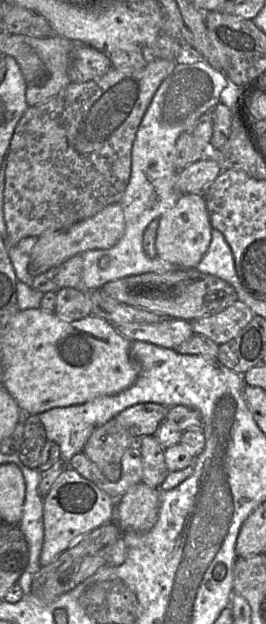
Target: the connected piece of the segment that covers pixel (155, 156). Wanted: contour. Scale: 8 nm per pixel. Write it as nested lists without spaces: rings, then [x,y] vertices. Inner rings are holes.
[[[200,60],[193,63],[177,63],[172,73],[160,84],[138,127],[131,150],[129,183],[118,202],[122,207],[125,219],[124,234],[118,243],[109,249],[89,250],[80,254],[83,259],[82,283],[84,290],[100,289],[106,283],[128,276],[145,273],[163,274],[179,269],[178,266],[158,257],[149,258],[143,249],[143,235],[150,222],[159,219],[161,215],[170,210],[181,196],[176,189],[179,170],[175,166],[175,148],[178,137],[184,132],[190,132],[199,118],[210,112],[220,102],[221,92],[228,82],[224,73],[214,69],[206,61]],[[104,256],[110,258],[110,264],[106,269],[99,266],[99,262]]]

